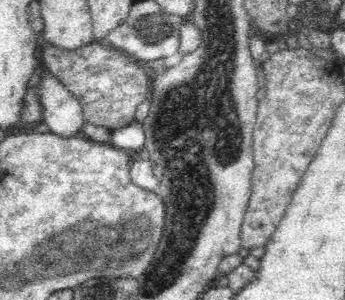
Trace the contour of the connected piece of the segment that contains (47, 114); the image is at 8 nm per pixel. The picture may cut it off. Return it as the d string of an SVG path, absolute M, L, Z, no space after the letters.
M42 70L38 82L42 122L62 138L80 136L84 114L78 100L48 71Z

